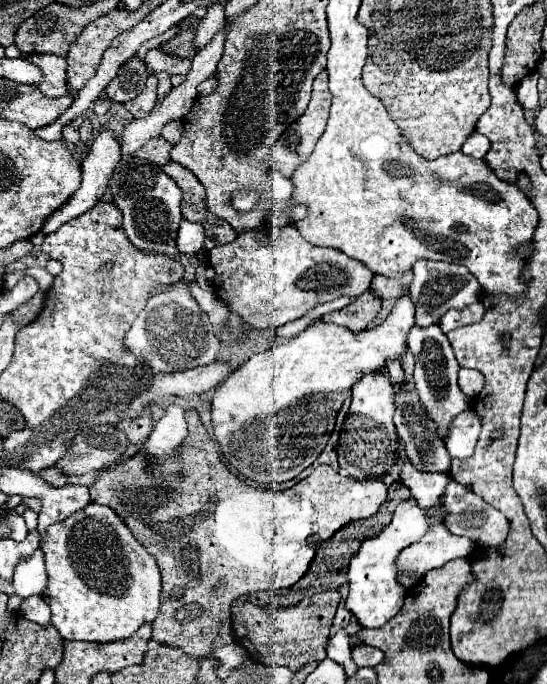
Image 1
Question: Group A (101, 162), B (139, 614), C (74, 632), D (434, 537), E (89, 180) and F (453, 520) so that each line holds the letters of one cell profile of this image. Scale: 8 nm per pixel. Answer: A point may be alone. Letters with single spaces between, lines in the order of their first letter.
A E
B C
D
F

